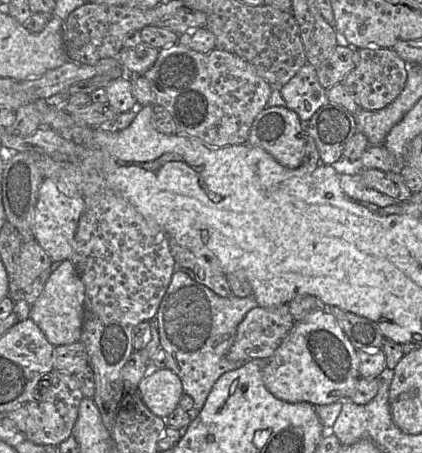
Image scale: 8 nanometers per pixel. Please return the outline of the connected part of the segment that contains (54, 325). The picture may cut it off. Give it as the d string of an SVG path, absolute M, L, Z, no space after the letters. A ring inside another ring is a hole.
M69 259L55 264L44 289L31 305L29 318L40 328L52 346L72 344L80 340L85 300L85 286Z

